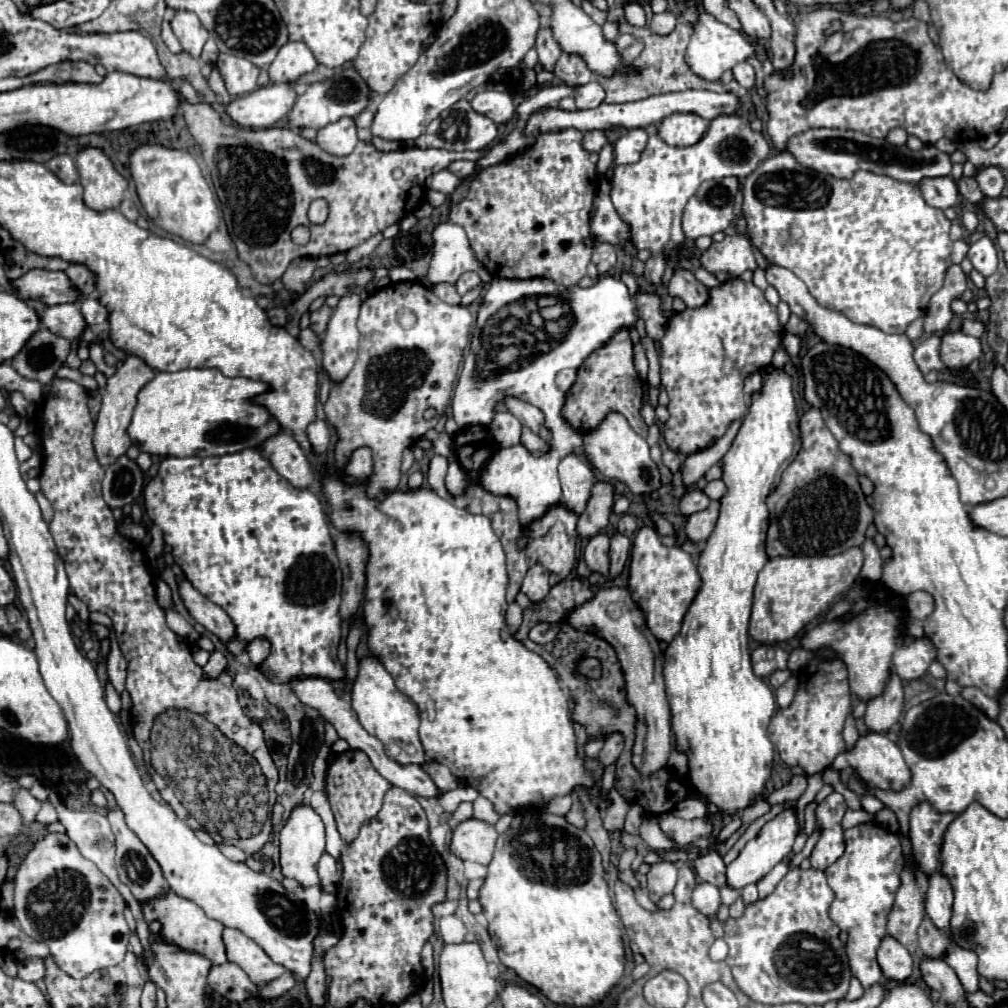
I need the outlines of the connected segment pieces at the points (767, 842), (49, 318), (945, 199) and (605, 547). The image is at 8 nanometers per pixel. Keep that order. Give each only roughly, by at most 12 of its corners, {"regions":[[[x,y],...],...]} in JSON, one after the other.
{"regions":[[[795,811],[767,821],[727,865],[727,887],[757,883],[797,837]],[[81,303],[47,305],[41,325],[69,341],[85,331]],[[951,177],[923,179],[925,201],[937,209],[953,207],[959,189]],[[591,537],[583,557],[591,571],[609,575],[609,537]]]}

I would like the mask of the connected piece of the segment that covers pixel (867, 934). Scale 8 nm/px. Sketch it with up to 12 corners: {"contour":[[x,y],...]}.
{"contour":[[875,821],[845,831],[825,869],[831,919],[849,931],[863,989],[903,869],[901,841]]}

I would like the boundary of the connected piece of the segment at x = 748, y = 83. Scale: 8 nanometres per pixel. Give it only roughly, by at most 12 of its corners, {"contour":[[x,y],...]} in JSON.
{"contour":[[749,63],[733,67],[737,83],[755,89],[755,69]]}

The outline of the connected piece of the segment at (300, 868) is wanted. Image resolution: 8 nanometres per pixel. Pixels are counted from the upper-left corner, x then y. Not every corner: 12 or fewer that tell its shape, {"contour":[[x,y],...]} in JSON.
{"contour":[[295,805],[281,833],[281,871],[319,885],[325,825],[311,805]]}

